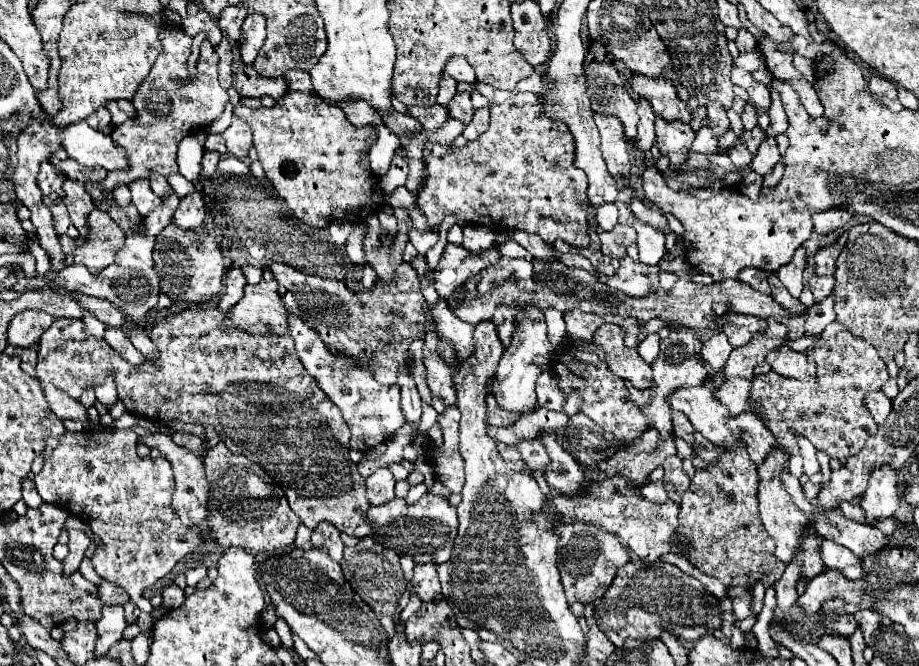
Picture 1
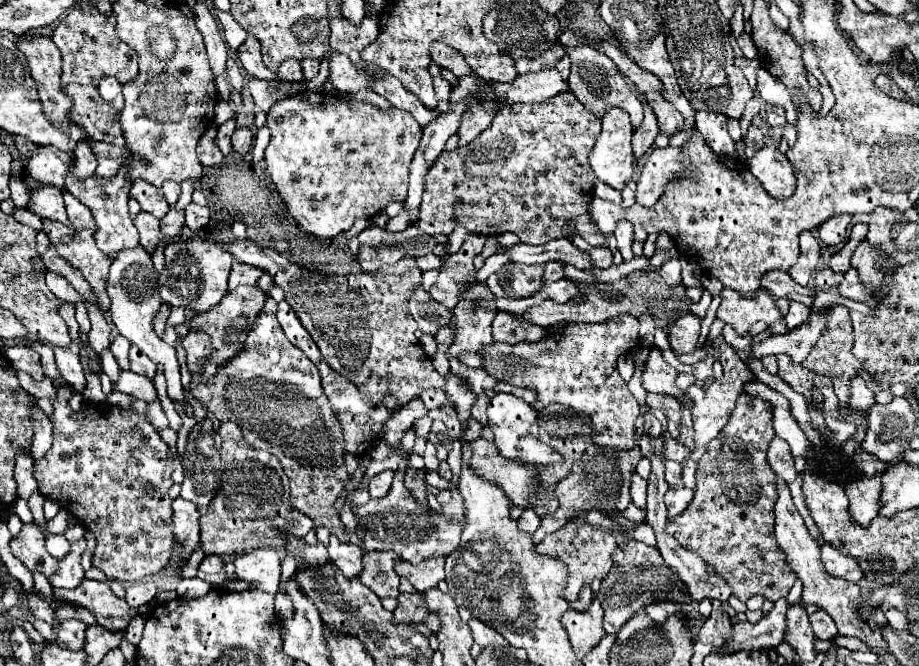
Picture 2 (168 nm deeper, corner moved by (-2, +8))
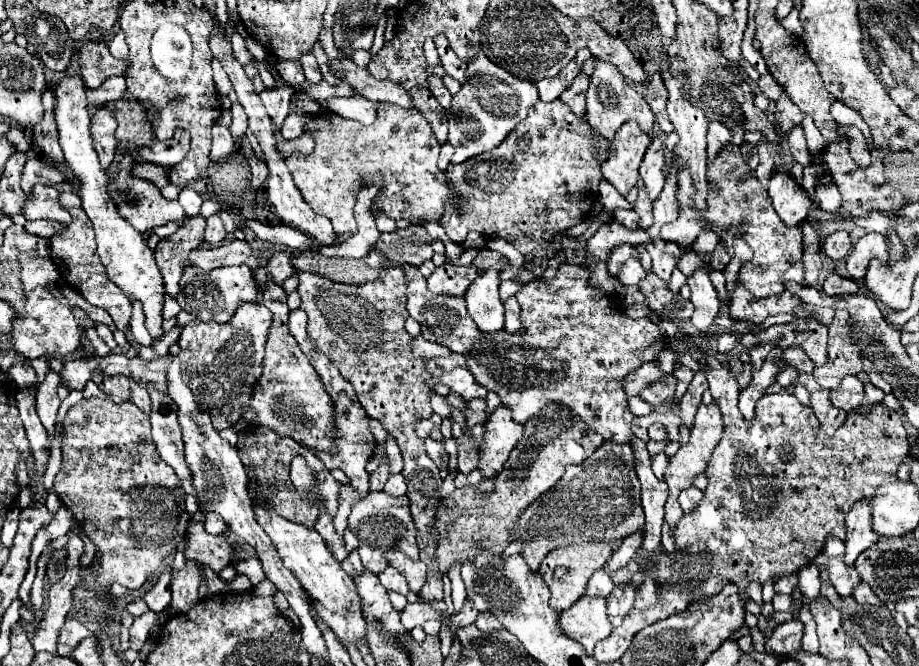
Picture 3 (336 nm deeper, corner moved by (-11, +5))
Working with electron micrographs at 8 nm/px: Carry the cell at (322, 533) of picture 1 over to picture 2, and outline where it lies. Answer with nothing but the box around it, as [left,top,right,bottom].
[327,535,363,579]

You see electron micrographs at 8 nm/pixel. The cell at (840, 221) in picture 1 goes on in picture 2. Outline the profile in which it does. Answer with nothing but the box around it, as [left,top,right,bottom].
[819,215,851,245]

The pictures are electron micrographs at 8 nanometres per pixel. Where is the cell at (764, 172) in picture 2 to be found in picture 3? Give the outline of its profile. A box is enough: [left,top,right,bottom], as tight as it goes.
[768,172,814,226]

